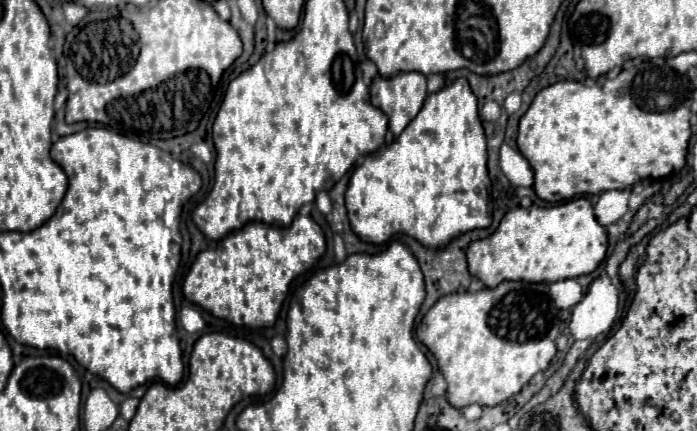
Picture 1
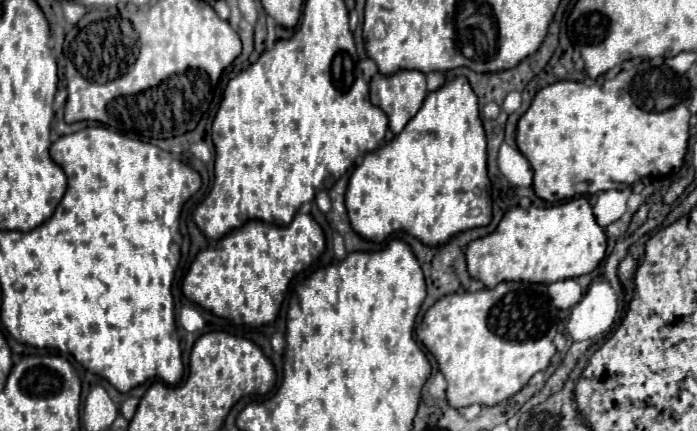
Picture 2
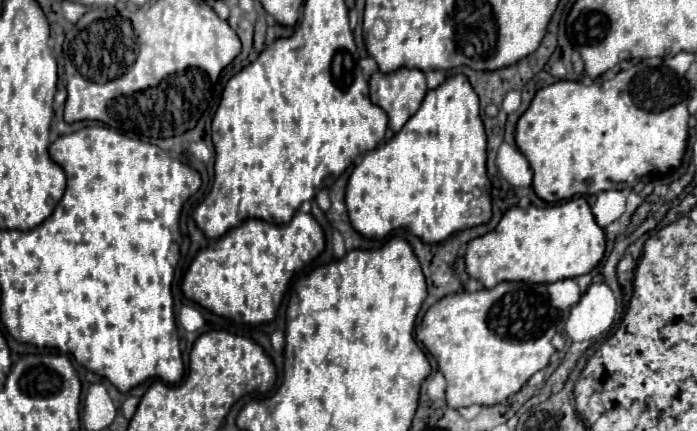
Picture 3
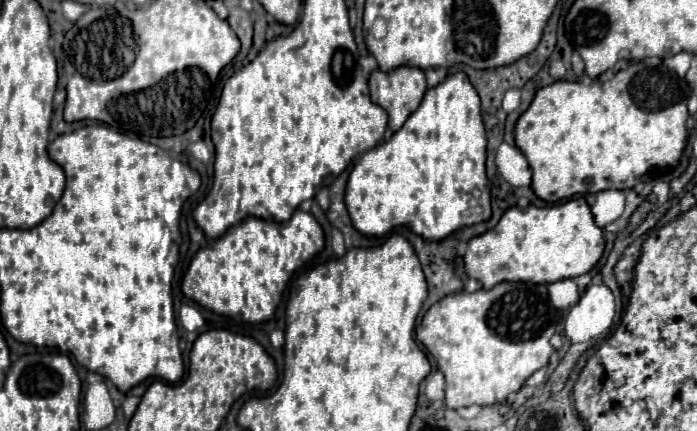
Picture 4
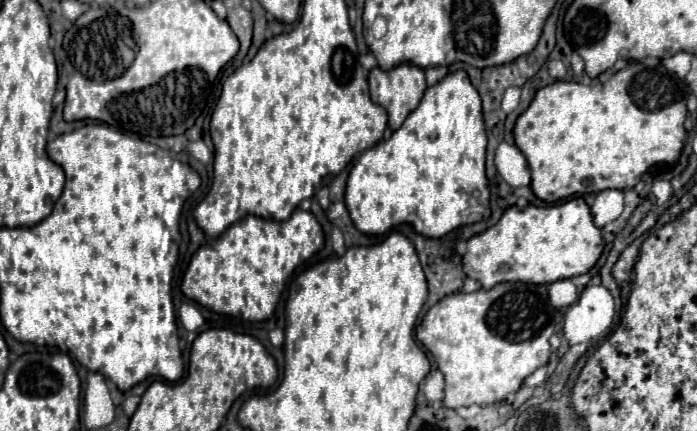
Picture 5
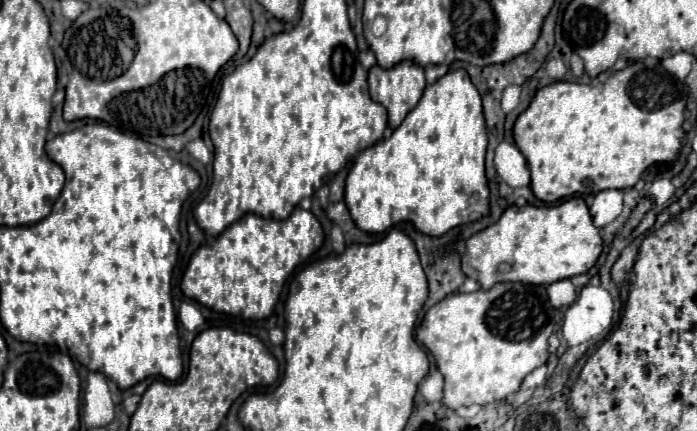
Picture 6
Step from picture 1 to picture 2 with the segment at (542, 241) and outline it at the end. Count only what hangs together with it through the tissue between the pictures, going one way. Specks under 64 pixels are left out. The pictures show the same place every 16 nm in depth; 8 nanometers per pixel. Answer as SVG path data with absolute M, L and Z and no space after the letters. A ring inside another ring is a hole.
M574 198L556 206L510 208L494 232L472 240L466 248L468 274L486 288L504 280L552 284L590 274L606 254L606 234L598 226L586 198Z

